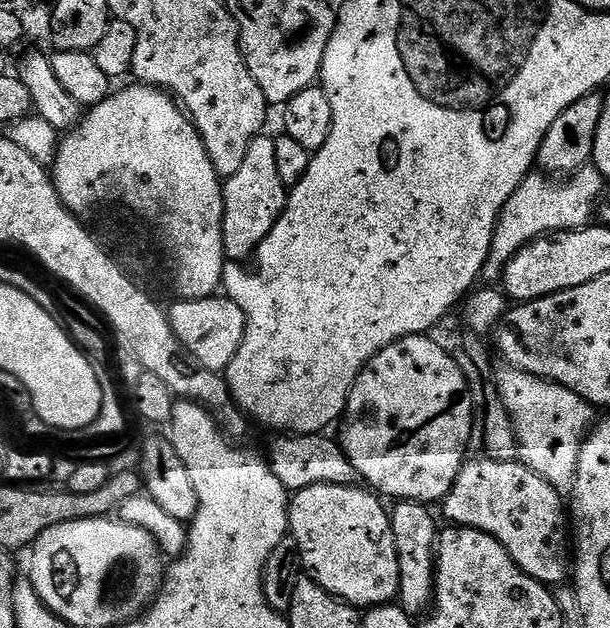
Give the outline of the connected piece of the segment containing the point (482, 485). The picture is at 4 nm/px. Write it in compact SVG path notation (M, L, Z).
M470 457L463 463L452 489L441 504L443 513L450 518L447 520L451 524L480 529L496 537L496 541L504 545L512 561L516 561L518 568L537 583L565 584L572 571L572 531L568 526L568 507L563 496L552 489L552 485L548 485L544 477L540 477L520 461L481 458Z

